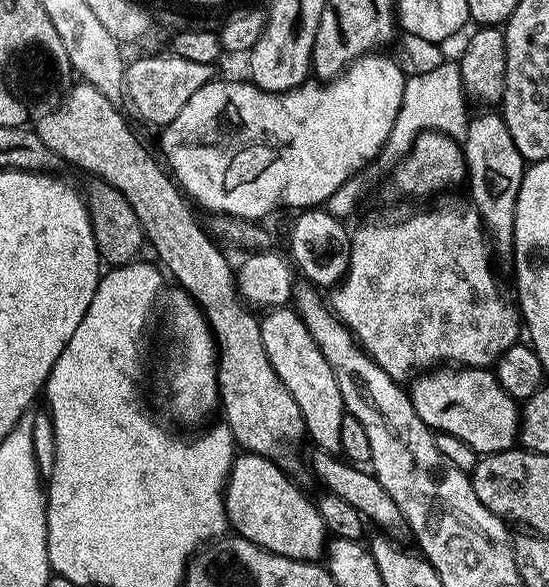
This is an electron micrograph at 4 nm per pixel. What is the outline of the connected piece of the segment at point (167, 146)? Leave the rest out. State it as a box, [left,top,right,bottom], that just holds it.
[161,55,407,222]

